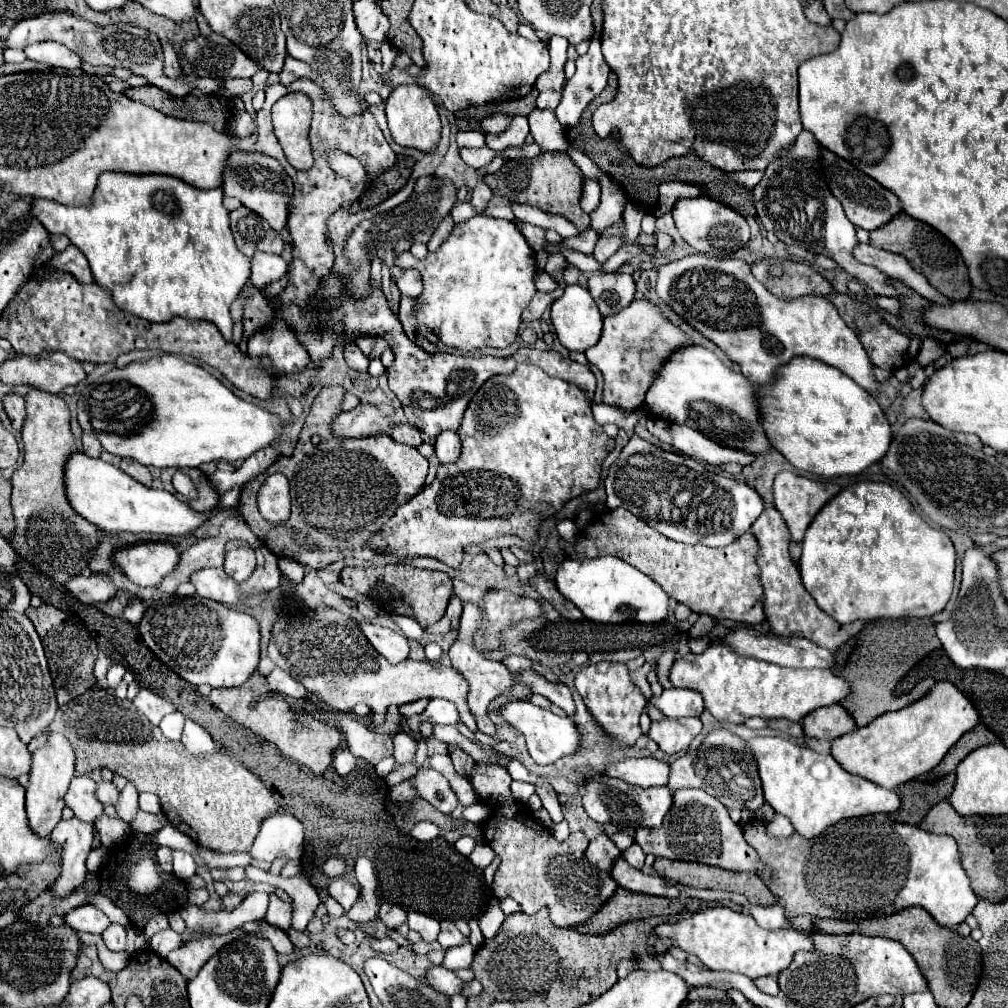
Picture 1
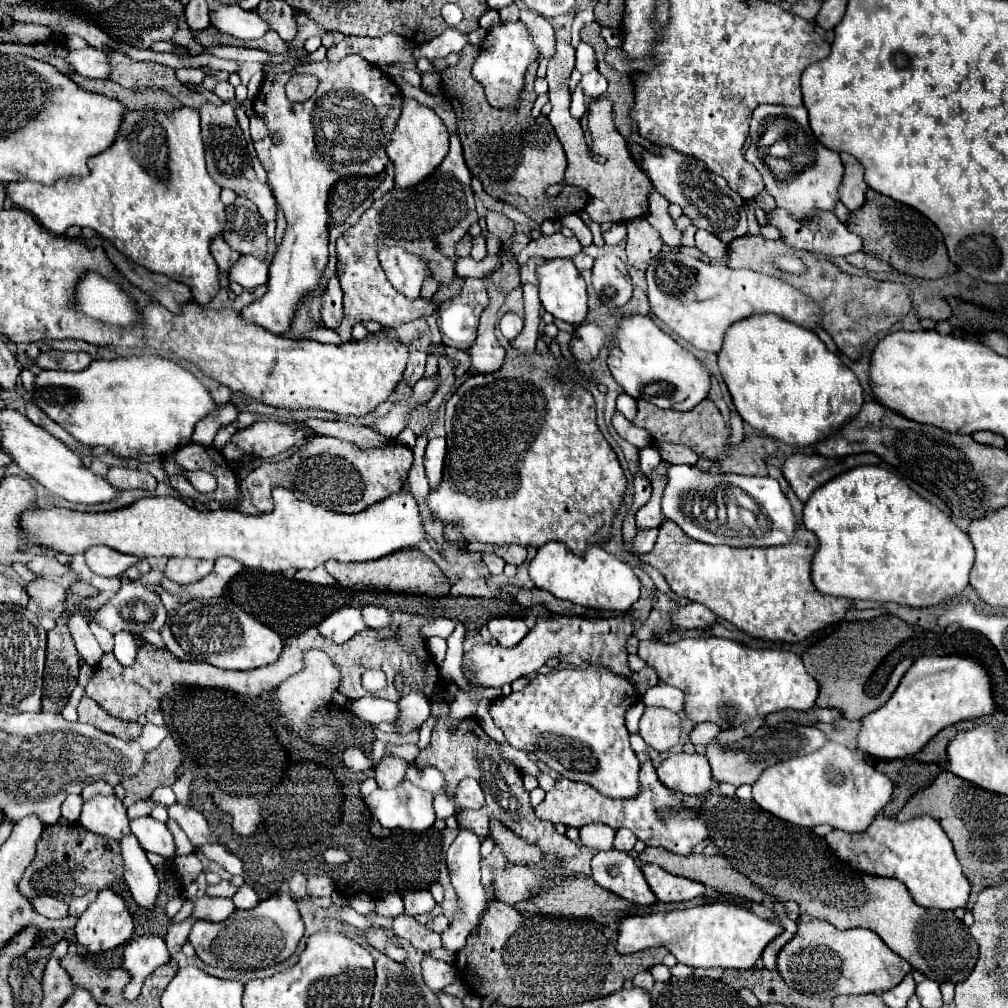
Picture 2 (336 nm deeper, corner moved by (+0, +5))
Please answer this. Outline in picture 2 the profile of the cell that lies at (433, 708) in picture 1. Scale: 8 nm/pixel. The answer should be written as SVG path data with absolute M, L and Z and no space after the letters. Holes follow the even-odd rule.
M409 692L399 702L399 712L403 712L403 720L397 722L401 732L411 732L411 728L419 728L429 718L429 698L423 692Z

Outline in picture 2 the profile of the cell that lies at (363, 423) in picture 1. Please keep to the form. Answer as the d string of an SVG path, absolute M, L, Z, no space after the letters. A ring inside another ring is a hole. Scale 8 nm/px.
M263 420L249 428L237 430L231 438L231 444L241 448L245 454L251 456L257 454L261 458L269 458L269 456L277 456L279 452L285 452L305 436L311 436L311 432L299 428L299 424Z

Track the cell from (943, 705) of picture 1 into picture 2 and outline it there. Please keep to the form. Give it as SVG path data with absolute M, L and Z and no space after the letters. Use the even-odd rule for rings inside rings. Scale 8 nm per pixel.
M919 656L885 706L861 720L859 750L875 758L905 758L917 754L939 730L995 710L987 670L967 656Z

